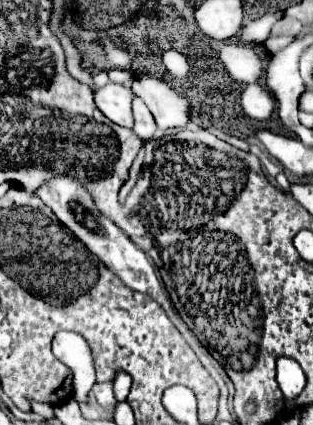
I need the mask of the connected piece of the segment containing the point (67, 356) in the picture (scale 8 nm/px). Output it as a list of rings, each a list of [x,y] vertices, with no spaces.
[[[58,331],[52,341],[52,351],[64,365],[70,367],[74,375],[74,399],[86,401],[86,395],[96,383],[96,373],[88,343],[78,333]]]

